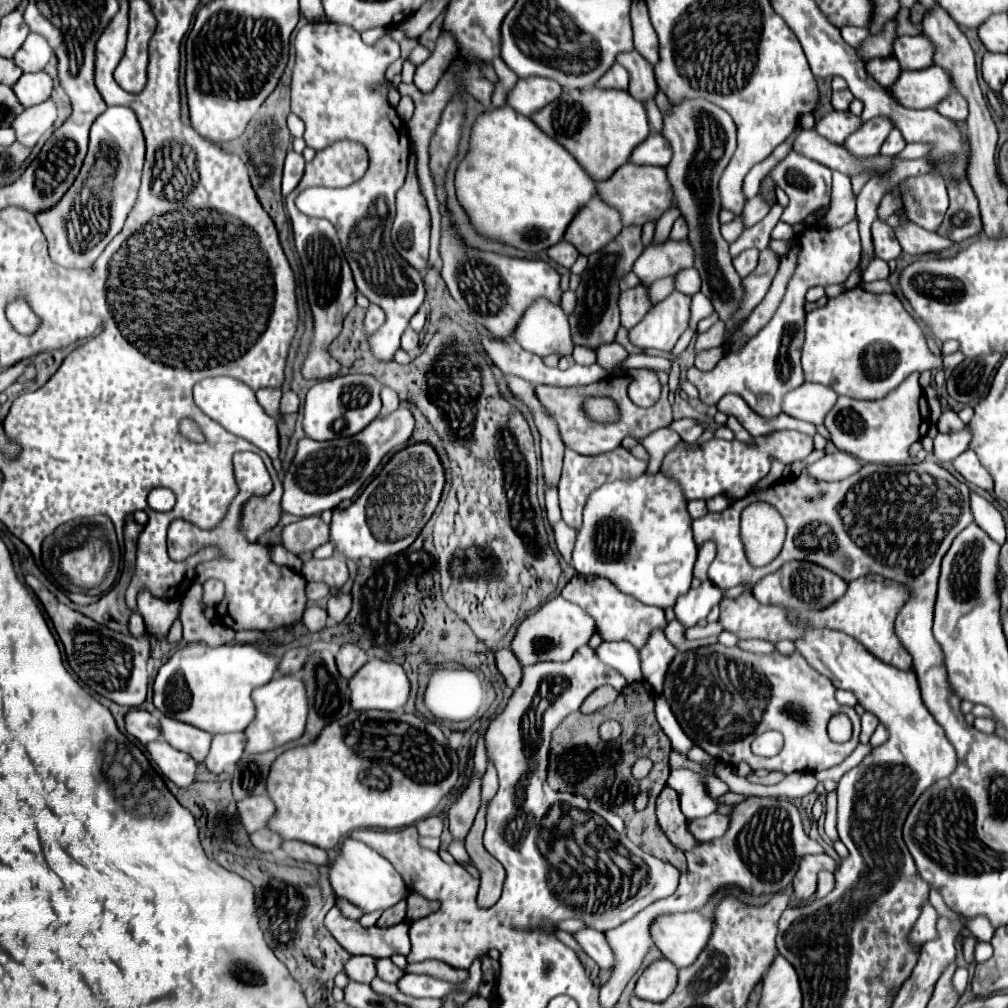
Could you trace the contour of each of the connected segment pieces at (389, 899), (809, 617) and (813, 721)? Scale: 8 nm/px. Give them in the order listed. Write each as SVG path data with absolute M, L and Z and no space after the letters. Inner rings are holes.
M346 837L344 843L340 845L338 857L330 863L328 879L336 895L348 899L364 913L370 913L376 909L388 909L406 897L404 879L398 875L392 863L388 863L380 853L376 853L374 849L366 847L362 841L356 841L352 837Z
M866 575L848 585L848 591L842 599L834 601L830 607L822 611L804 611L804 617L814 627L830 627L836 631L844 631L856 641L860 641L874 657L880 661L894 665L898 669L912 669L912 659L908 651L902 647L894 633L894 619L900 611L900 607L908 601L908 589L900 587L894 581L888 581L878 575Z
M720 643L678 651L664 677L662 693L682 731L708 755L728 765L746 761L754 771L816 773L840 765L858 745L858 713L854 707L836 703L832 681L812 669L800 653L754 655ZM836 713L846 713L852 721L852 737L846 743L834 743L828 737L826 727ZM770 729L784 735L784 747L776 757L756 757L750 753L748 739Z

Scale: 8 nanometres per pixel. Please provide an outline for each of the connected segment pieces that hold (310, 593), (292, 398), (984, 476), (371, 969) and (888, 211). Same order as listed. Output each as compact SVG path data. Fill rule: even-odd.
M310 581L306 585L306 597L310 601L316 601L316 599L322 599L328 595L328 585L326 583L316 583L316 581Z
M284 393L282 403L280 403L282 413L296 413L298 411L298 397L296 393Z
M966 449L962 455L958 455L954 461L952 461L954 469L968 481L968 483L974 483L986 491L992 491L994 489L994 483L992 483L992 477L990 473L980 465L976 453L972 453L970 449Z
M366 955L350 957L348 963L344 965L344 971L352 981L358 981L358 983L370 983L376 977L374 959L366 957Z
M887 194L878 207L878 217L888 217L900 209L900 199L896 195Z

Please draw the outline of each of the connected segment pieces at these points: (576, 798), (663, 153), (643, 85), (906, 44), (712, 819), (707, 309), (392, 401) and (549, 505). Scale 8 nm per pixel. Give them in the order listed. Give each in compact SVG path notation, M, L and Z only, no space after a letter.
M560 793L561 802L566 802L571 808L576 808L580 811L587 811L589 807L589 800L583 795L576 795L575 793Z
M650 133L648 139L644 143L640 143L640 147L636 147L636 151L632 151L630 161L636 165L660 165L666 167L672 159L672 147L668 143L668 139L664 139L664 135L660 133Z
M638 51L622 53L622 55L618 55L616 61L630 73L628 93L636 101L646 103L646 101L656 97L658 85L656 85L656 79L654 79L654 69L652 69L652 65Z
M904 35L898 37L896 43L892 43L892 57L900 59L900 67L904 67L904 71L930 67L932 55L934 55L934 45L924 35L916 37Z
M708 815L704 819L688 819L688 831L692 831L692 837L698 839L700 843L704 841L714 841L718 837L724 835L724 831L728 829L728 815Z
M696 293L696 295L692 297L692 319L690 319L692 327L696 327L700 319L704 319L704 317L708 317L708 315L712 315L712 313L714 313L712 303L710 303L702 293Z
M384 387L384 389L382 389L382 405L384 405L384 407L382 407L382 411L380 411L380 417L390 415L392 411L398 409L400 399L398 399L398 395L396 395L394 389L390 389L390 387Z
M548 489L546 491L546 511L548 511L548 521L554 527L554 523L560 521L560 507L558 507L558 493L556 489Z

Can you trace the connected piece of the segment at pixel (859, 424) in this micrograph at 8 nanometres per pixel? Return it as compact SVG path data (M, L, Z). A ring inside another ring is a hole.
M912 373L900 387L890 391L884 399L862 401L850 397L838 397L832 411L826 415L826 429L832 435L834 445L864 463L902 465L908 463L908 447L920 441L930 427L930 411L924 391L918 383L918 373Z

